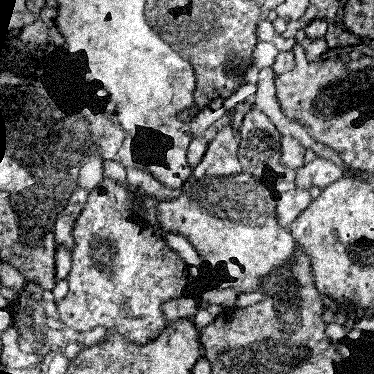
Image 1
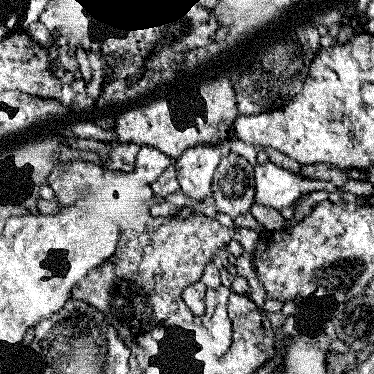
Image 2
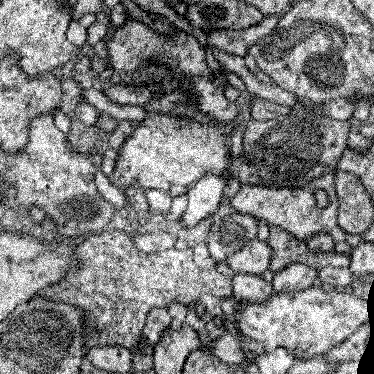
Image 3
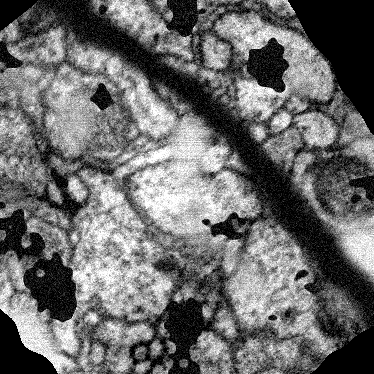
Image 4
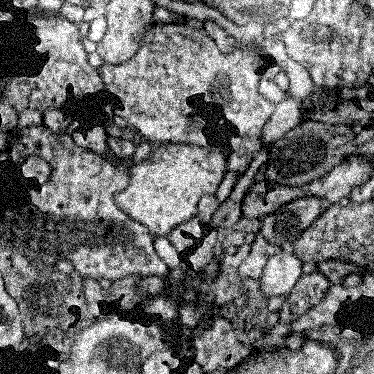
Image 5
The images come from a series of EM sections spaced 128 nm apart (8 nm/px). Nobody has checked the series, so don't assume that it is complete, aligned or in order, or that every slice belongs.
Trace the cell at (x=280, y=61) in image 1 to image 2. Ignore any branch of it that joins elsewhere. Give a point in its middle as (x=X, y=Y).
(x=212, y=278)

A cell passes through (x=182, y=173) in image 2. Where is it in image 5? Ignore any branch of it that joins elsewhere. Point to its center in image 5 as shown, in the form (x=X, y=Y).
(x=179, y=88)

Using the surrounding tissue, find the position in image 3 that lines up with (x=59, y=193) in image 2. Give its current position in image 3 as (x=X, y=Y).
(x=52, y=201)

